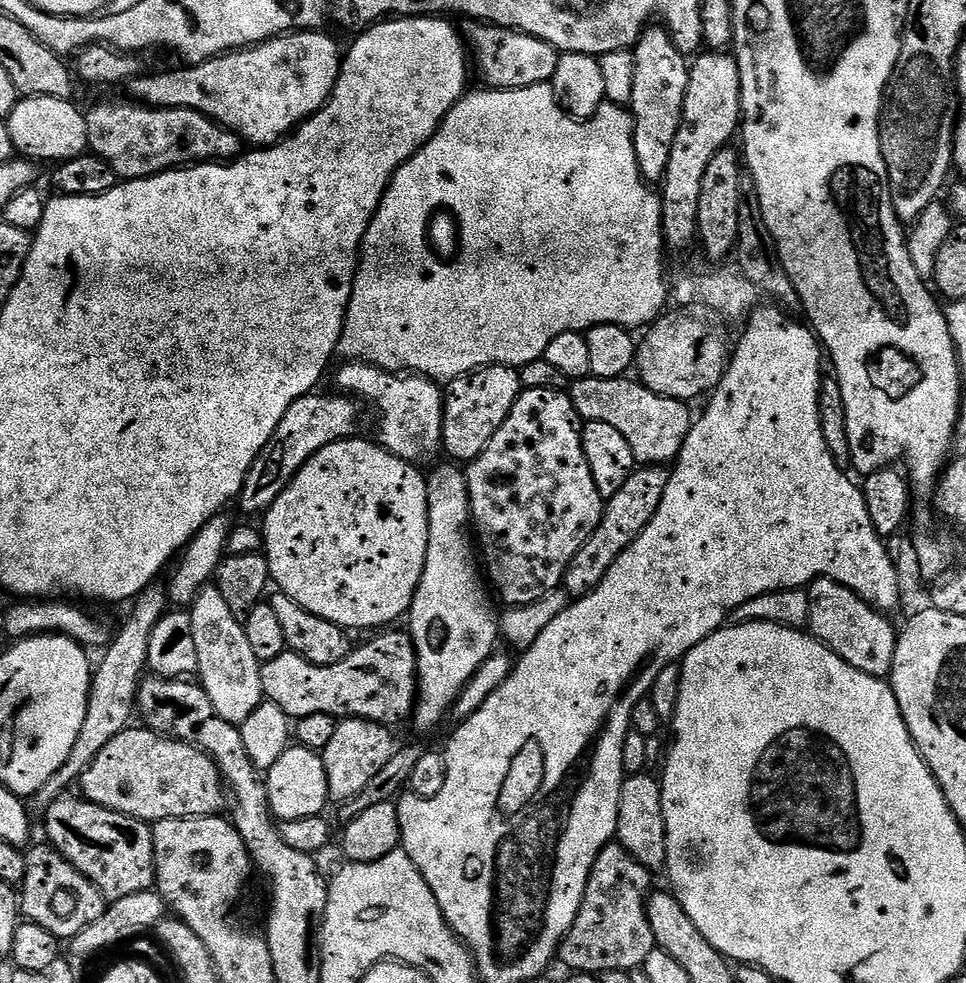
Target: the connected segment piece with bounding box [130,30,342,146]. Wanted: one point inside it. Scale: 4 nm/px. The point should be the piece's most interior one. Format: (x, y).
(264, 93)

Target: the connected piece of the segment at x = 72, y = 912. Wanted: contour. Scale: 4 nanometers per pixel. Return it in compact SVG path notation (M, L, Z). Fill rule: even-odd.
M47 842L29 847L26 852L28 869L18 885L20 914L24 920L50 930L62 942L71 941L86 926L102 918L106 901L103 894L87 880L66 857Z

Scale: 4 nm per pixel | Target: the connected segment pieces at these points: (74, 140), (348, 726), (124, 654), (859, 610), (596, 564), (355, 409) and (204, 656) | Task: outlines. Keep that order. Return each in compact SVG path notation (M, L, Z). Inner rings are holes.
M57 96L23 97L18 106L14 106L14 110L6 117L13 149L21 157L33 162L41 162L40 160L63 162L85 155L89 151L85 113L79 112L72 103L71 99L63 100Z
M344 718L337 723L332 740L323 750L324 765L326 766L326 782L328 783L328 798L332 802L343 802L352 800L370 781L378 775L378 770L383 770L386 762L394 758L398 747L398 741L392 737L393 729L386 724L379 724L377 720L362 720L359 718Z
M162 580L152 581L150 586L146 586L146 589L136 596L132 604L134 608L130 614L131 617L121 628L118 636L113 637L103 653L104 658L95 667L91 694L88 697L86 721L79 731L78 742L74 742L74 750L70 750L70 758L66 758L58 774L54 774L54 778L44 783L42 790L38 790L31 796L30 808L33 813L47 812L48 807L58 797L65 795L71 789L68 788L71 784L73 787L79 781L80 775L90 767L94 758L98 758L98 750L102 750L102 746L106 746L110 738L116 737L118 733L129 727L132 712L134 716L136 710L140 681L148 665L150 634L153 633L154 626L161 617L167 615L169 606L167 583Z
M813 580L807 585L806 591L809 598L809 616L806 624L811 635L823 642L831 652L837 652L850 666L871 676L887 677L894 662L897 625L892 625L885 613L867 604L859 594L851 592L837 580Z
M640 466L630 474L630 478L626 478L622 490L618 490L618 494L607 497L604 513L594 534L568 563L562 587L569 597L579 598L593 592L602 582L602 578L606 578L610 566L614 566L616 559L625 552L633 540L638 538L638 534L642 534L642 530L646 530L650 518L654 518L654 514L666 494L668 478L669 473L663 467Z
M309 394L298 398L286 410L282 422L278 422L278 430L266 442L266 446L256 456L254 466L246 474L244 489L238 497L238 505L244 512L259 517L269 512L282 490L298 474L298 470L318 450L330 446L335 440L346 440L353 435L356 423L360 420L361 405L351 395L335 394L336 396L316 396Z
M209 586L203 588L190 605L194 643L198 650L198 683L214 702L214 710L226 722L239 726L265 699L260 677L261 661L254 658L254 650L246 639L241 617L226 606L226 598L220 591Z

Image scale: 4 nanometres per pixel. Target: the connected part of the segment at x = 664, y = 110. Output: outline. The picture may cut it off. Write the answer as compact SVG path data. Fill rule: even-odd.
M645 28L634 49L630 115L632 130L636 134L634 154L638 158L640 173L649 182L663 181L666 174L666 162L670 162L670 150L674 146L674 138L678 134L678 126L682 120L689 67L689 57L678 50L667 28Z

